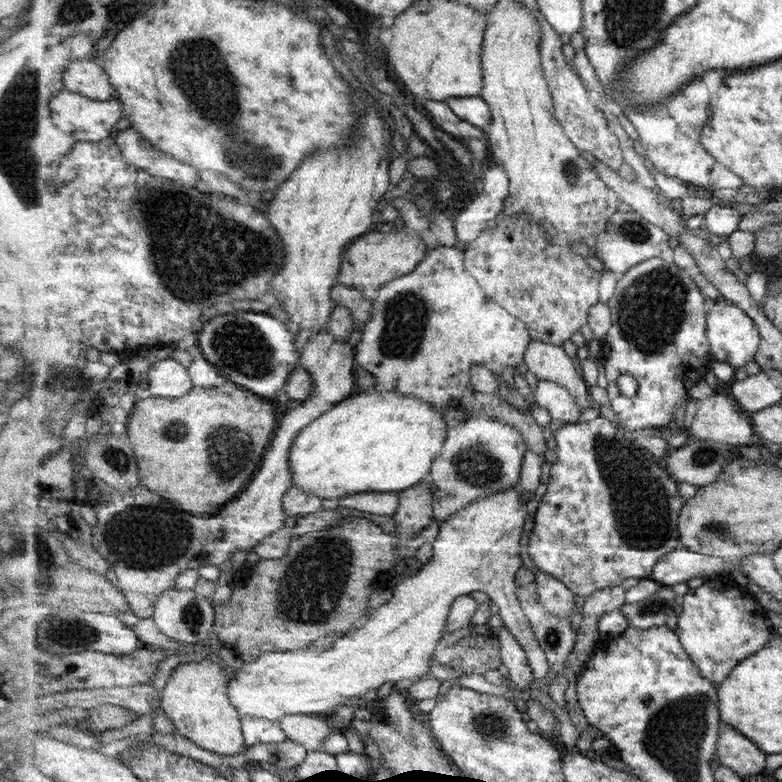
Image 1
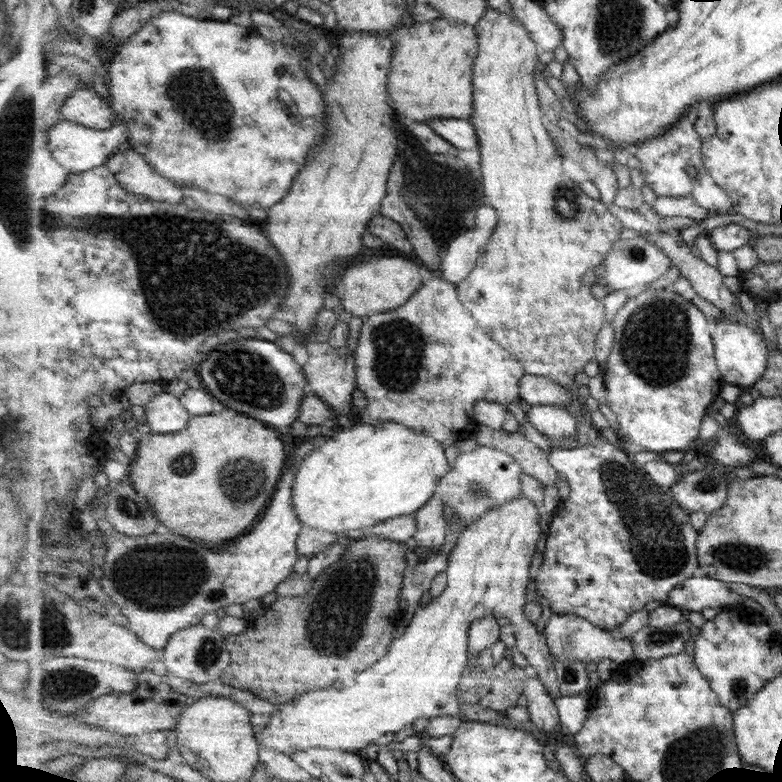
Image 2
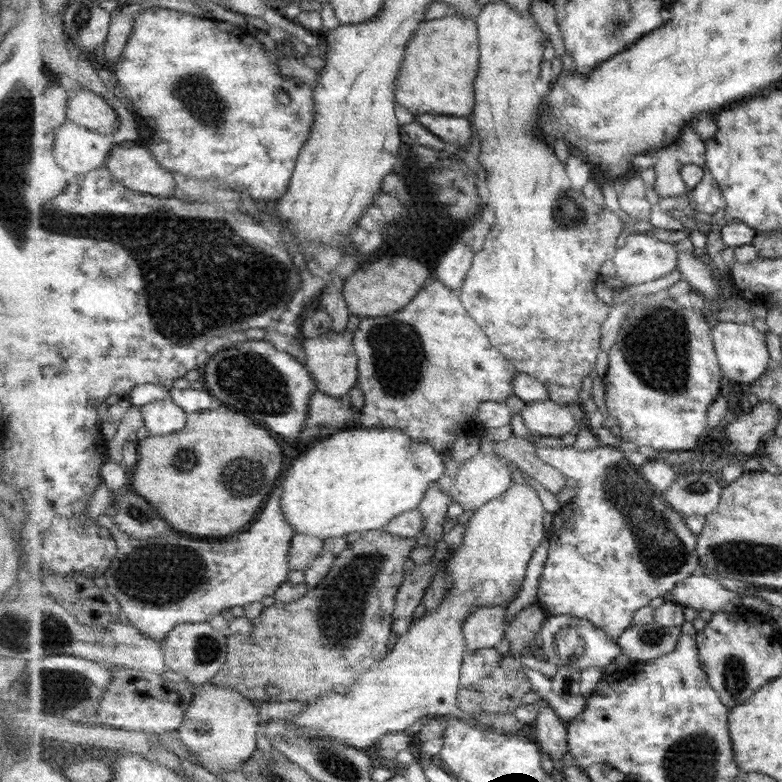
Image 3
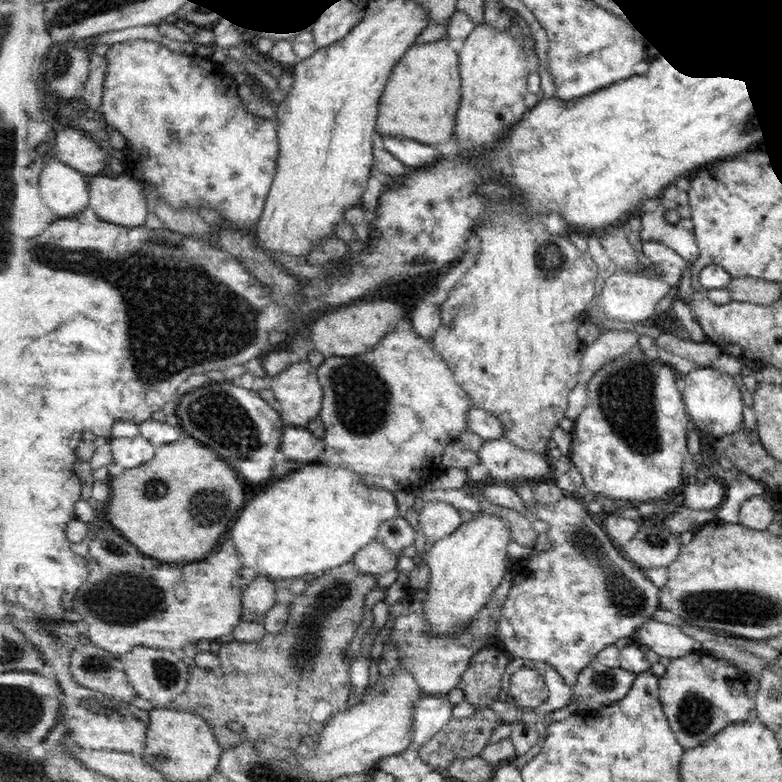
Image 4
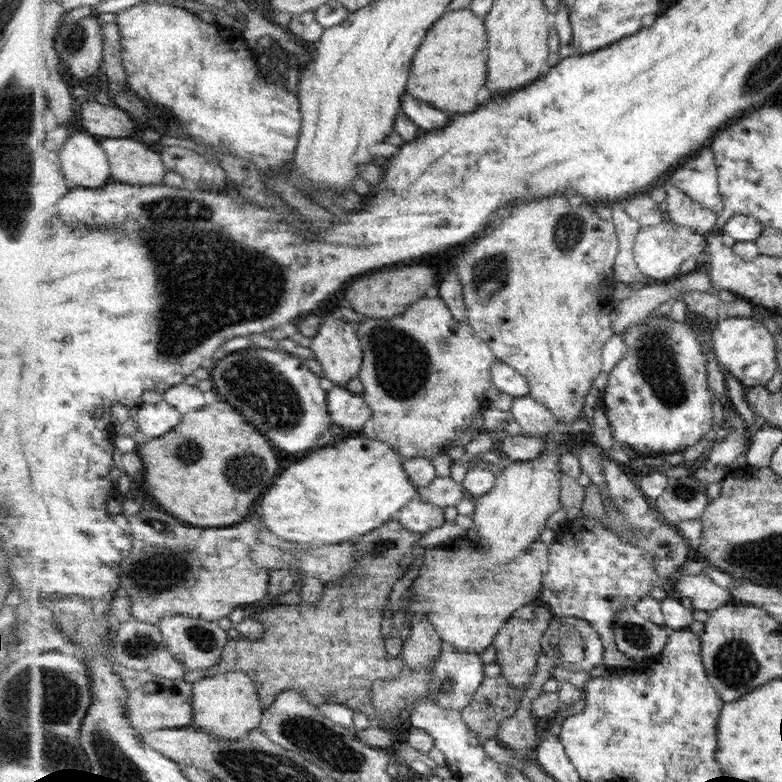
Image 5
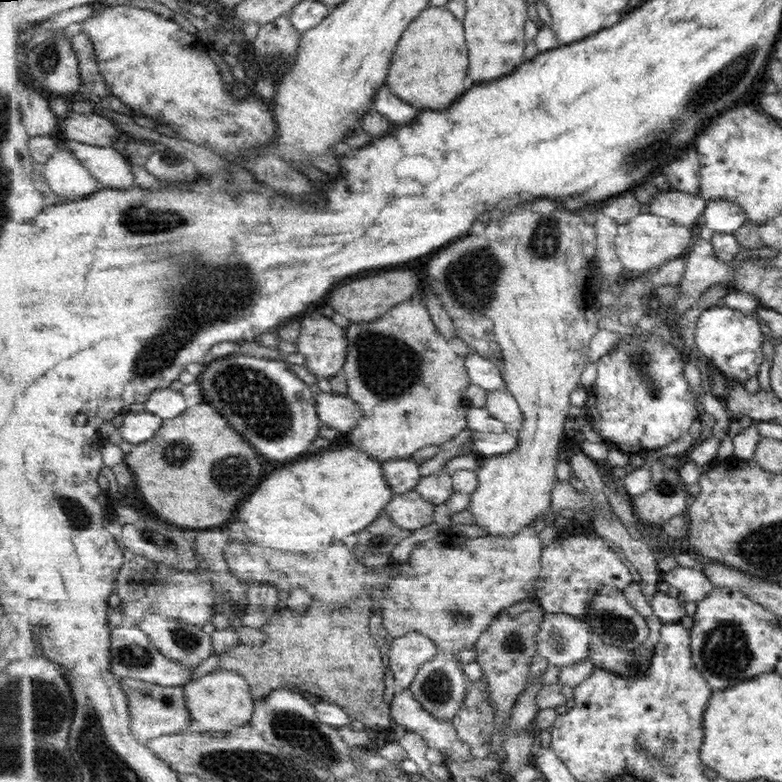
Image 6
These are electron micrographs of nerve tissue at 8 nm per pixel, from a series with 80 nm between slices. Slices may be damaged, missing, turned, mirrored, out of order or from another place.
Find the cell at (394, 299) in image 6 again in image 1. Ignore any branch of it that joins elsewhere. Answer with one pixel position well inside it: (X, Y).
(374, 262)

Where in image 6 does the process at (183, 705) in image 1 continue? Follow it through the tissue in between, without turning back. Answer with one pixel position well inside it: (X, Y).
(222, 701)

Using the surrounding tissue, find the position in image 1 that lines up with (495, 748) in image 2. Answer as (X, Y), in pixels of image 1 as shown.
(473, 713)

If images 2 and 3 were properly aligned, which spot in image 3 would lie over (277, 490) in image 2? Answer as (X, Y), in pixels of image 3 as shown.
(277, 490)

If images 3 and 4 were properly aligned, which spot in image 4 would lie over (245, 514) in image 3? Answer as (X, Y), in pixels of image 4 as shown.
(209, 546)

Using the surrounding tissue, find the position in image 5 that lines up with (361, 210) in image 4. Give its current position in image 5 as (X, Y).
(389, 174)

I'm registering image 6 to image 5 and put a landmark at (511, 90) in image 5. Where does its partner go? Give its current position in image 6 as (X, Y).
(487, 88)

